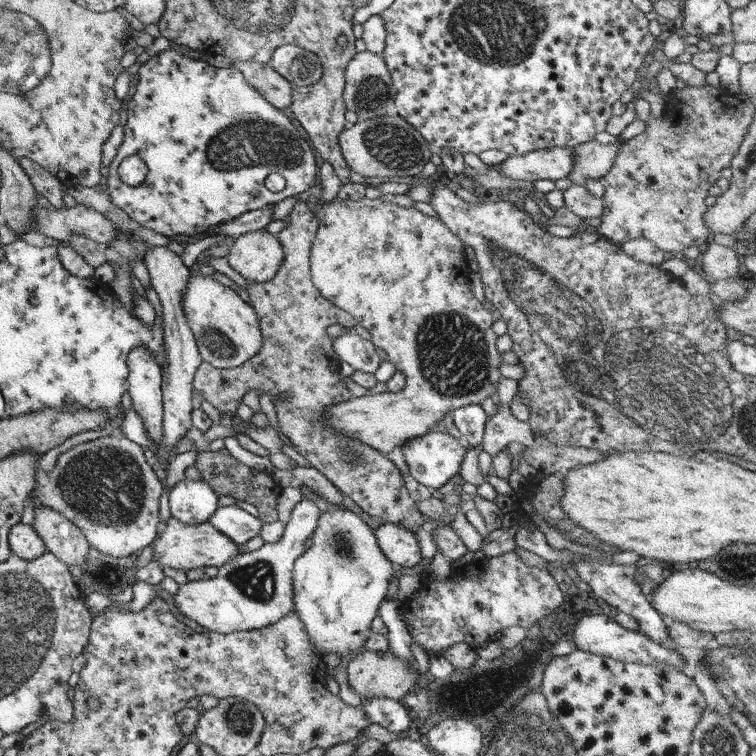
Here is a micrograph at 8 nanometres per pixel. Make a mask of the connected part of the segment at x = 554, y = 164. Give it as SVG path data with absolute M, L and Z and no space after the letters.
M573 147L534 150L523 156L508 156L494 166L497 174L512 180L551 180L567 177L573 168Z

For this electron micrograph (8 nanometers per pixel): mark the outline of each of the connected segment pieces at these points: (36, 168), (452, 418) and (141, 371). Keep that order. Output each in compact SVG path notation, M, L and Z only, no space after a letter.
M21 157L16 160L19 166L27 174L35 192L40 194L50 202L51 206L55 210L61 210L65 208L62 200L63 189L61 182L54 176L51 176L44 168L41 168L36 162L29 160L28 158Z
M461 406L449 414L447 421L463 436L466 447L475 448L481 444L486 416L480 406Z
M145 346L131 350L124 360L127 365L126 390L131 408L141 418L147 440L161 444L162 394L160 389L162 368Z

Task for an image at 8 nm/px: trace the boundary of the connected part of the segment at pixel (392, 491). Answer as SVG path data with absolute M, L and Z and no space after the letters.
M297 201L291 214L285 219L287 226L276 235L269 234L267 230L259 230L238 236L228 250L229 253L224 256L227 264L246 281L249 304L255 310L263 336L259 352L253 358L243 362L241 366L232 369L217 370L202 360L193 376L192 388L217 410L220 418L231 417L232 426L242 425L235 410L244 394L250 389L256 390L257 394L265 393L274 406L280 436L297 454L303 456L319 474L328 478L343 496L350 498L362 510L364 517L377 516L381 522L400 525L415 535L415 530L419 526L425 526L425 517L417 511L415 501L409 497L399 469L381 452L369 448L357 438L336 433L321 420L321 414L329 406L347 402L351 398L350 391L347 390L342 379L343 376L338 372L340 361L337 354L333 352L333 344L331 344L333 338L327 335L325 329L327 326L336 324L352 329L357 322L344 310L327 302L327 299L315 290L311 282L309 254L317 230L315 215L309 211L305 203Z

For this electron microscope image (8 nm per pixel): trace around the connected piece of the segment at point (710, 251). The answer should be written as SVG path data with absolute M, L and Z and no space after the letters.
M708 241L701 252L701 268L715 282L717 280L731 279L738 274L740 253L735 253L734 248L723 247L722 245Z

